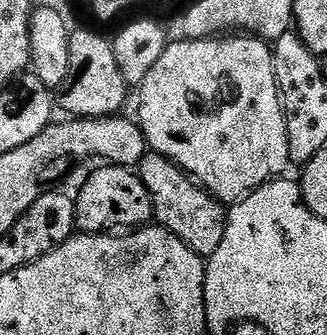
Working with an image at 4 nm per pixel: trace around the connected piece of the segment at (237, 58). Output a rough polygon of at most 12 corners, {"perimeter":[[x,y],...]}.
{"perimeter":[[169,42],[146,145],[226,206],[290,167],[273,49]]}

